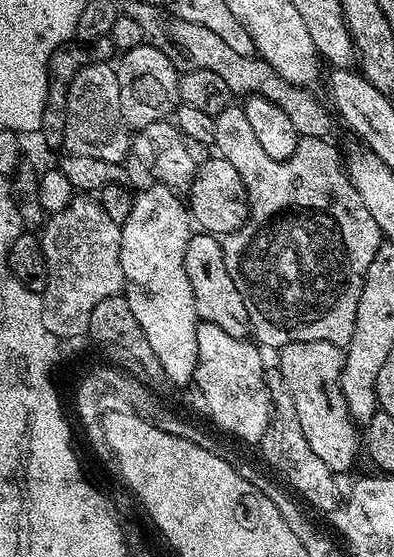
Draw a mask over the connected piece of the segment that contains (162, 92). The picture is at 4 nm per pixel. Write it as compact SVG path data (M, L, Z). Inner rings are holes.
M147 42L123 53L119 60L120 64L115 65L118 94L122 102L122 118L129 129L139 130L150 126L150 122L169 119L180 104L180 69L166 58L166 54L162 54L162 50Z

